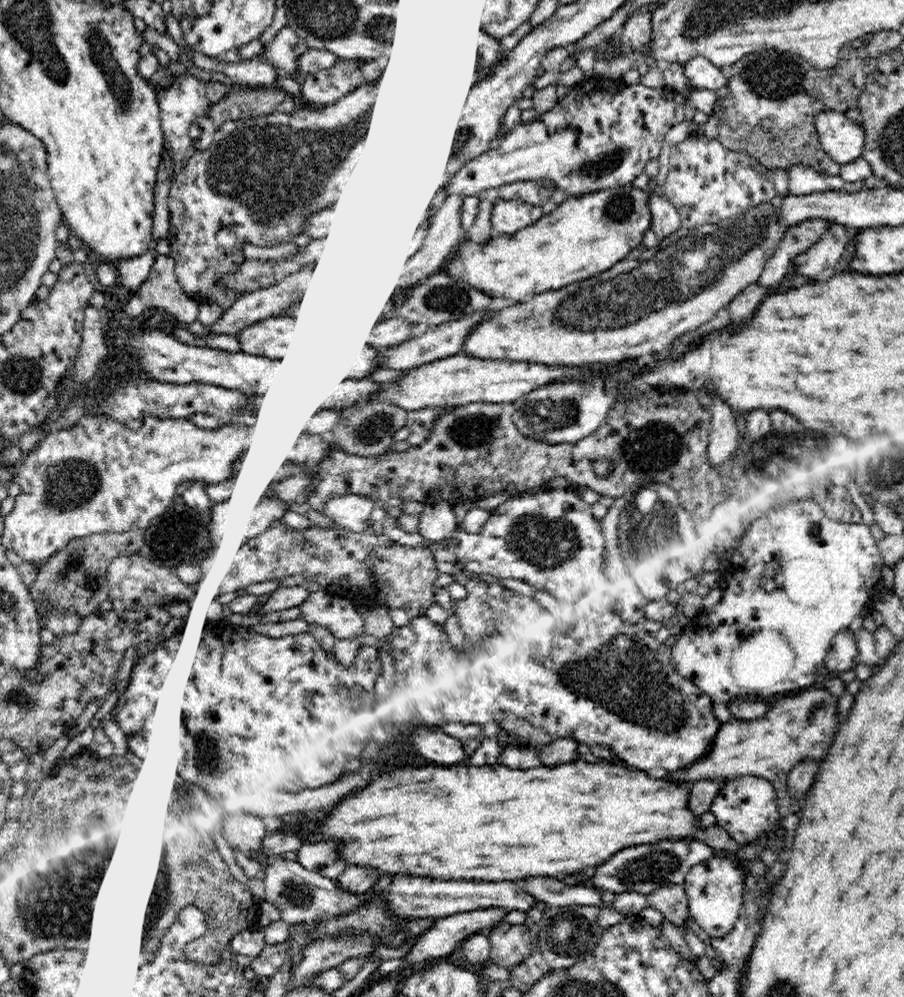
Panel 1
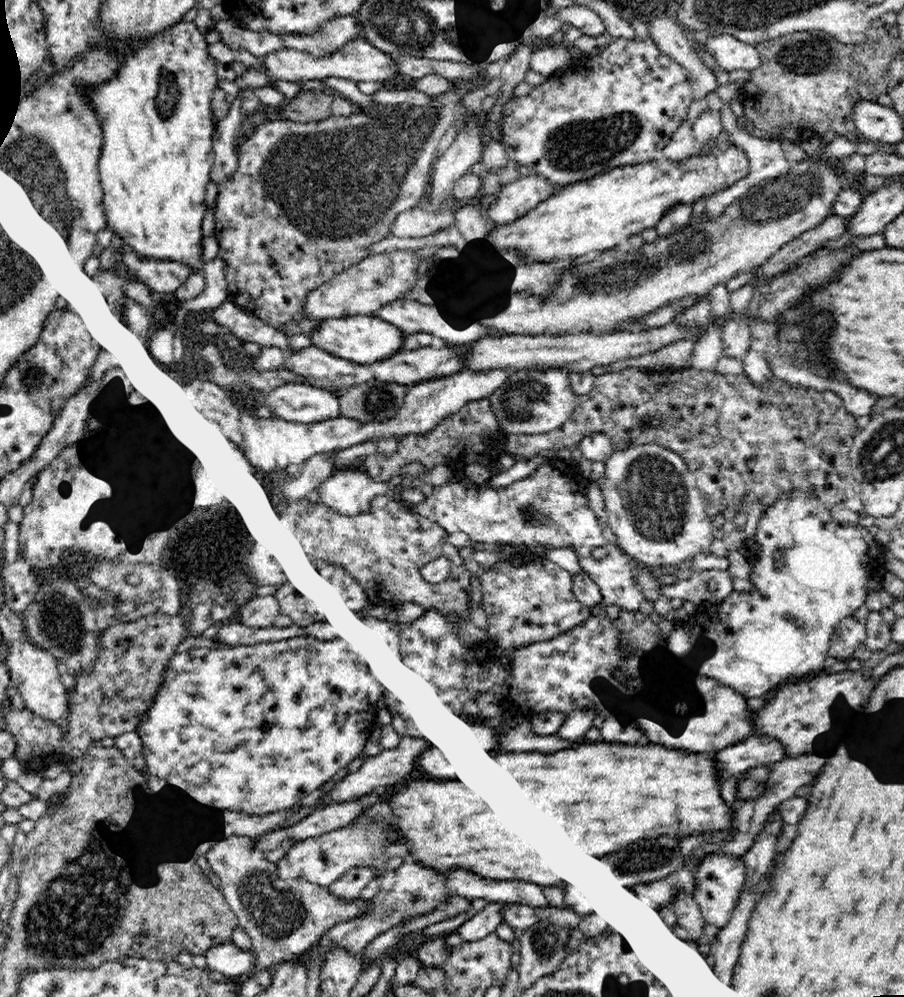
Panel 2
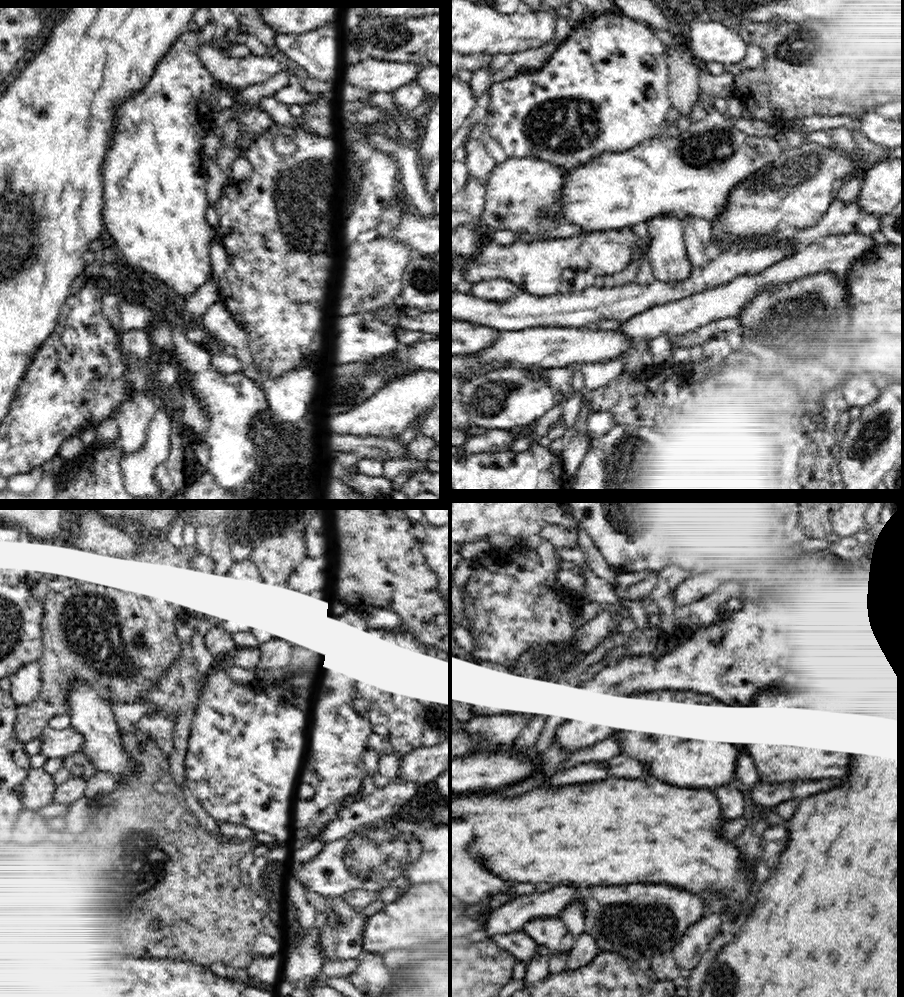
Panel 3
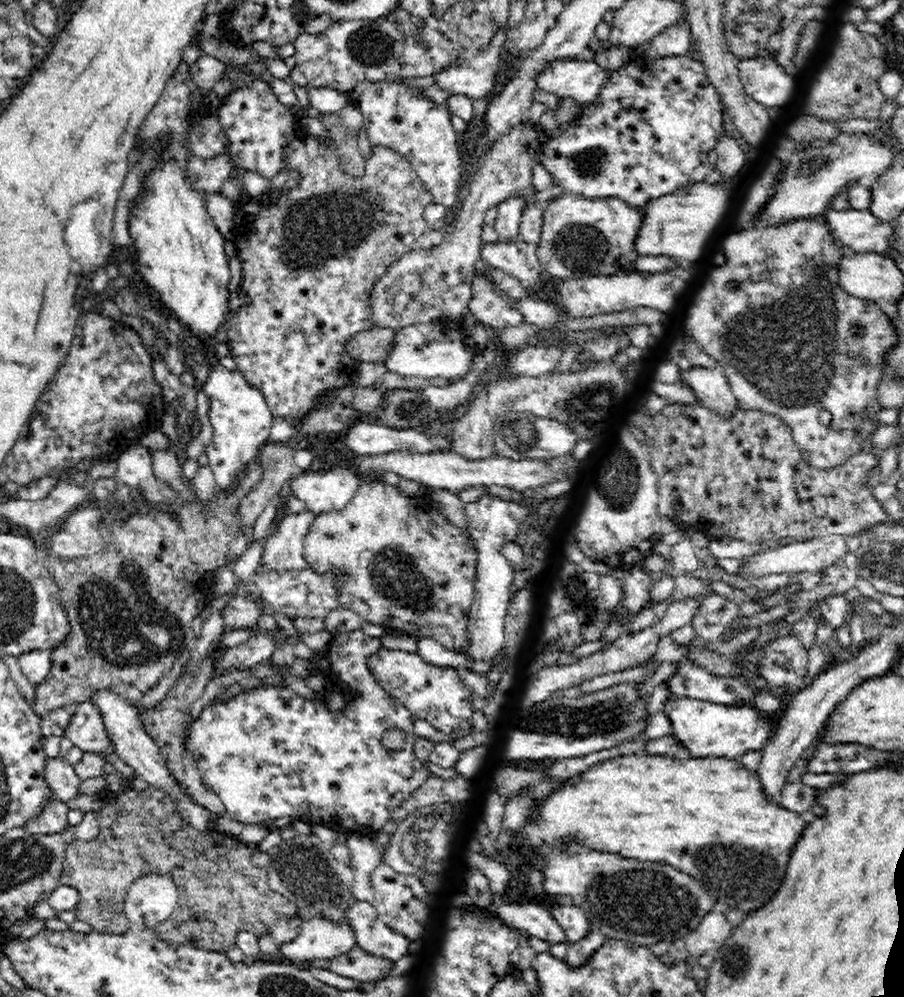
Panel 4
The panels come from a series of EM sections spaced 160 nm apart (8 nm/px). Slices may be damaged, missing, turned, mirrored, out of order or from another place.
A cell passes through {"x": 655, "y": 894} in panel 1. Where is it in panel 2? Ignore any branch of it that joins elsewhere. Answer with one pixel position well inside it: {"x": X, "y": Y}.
{"x": 689, "y": 915}

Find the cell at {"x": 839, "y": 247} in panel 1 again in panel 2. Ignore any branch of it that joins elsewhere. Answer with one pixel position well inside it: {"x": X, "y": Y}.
{"x": 879, "y": 210}

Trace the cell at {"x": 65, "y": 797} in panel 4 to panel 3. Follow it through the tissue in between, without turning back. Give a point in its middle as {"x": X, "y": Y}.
{"x": 38, "y": 789}

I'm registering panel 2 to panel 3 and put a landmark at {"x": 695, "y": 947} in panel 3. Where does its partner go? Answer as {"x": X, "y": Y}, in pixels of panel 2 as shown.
{"x": 730, "y": 908}

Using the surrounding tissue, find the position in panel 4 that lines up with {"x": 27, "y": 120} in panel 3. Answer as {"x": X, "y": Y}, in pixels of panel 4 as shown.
{"x": 32, "y": 135}

